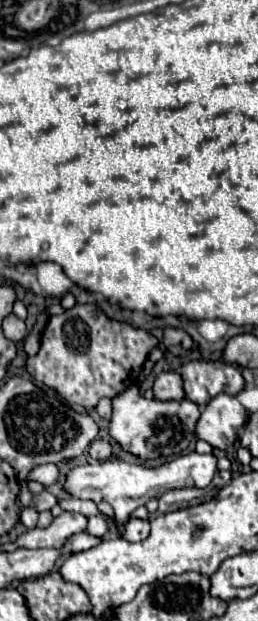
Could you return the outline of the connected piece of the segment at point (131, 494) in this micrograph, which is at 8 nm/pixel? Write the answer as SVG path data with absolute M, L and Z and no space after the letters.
M180 454L176 460L162 464L160 468L144 468L140 464L128 464L120 460L104 460L96 464L74 466L66 472L66 482L62 490L68 492L72 498L78 500L92 500L92 502L108 502L120 524L128 522L128 516L150 498L160 498L164 492L172 488L206 488L216 472L216 456L212 454Z

